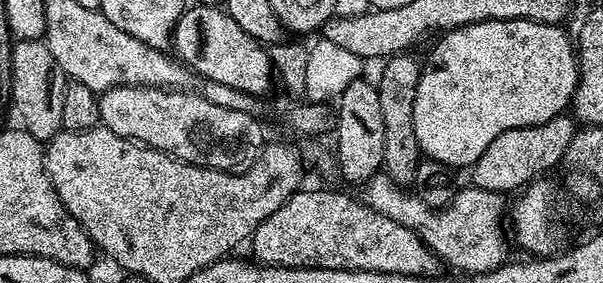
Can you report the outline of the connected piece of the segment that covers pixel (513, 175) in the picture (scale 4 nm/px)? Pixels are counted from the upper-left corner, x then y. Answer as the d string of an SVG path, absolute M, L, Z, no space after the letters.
M568 114L555 116L550 118L550 122L542 122L538 126L506 130L498 134L498 138L494 138L494 142L490 142L486 150L482 150L482 158L478 158L470 166L471 183L477 188L485 188L491 192L503 190L505 193L515 193L531 184L533 180L548 174L555 164L559 165L570 142L574 142L577 131L577 121Z

